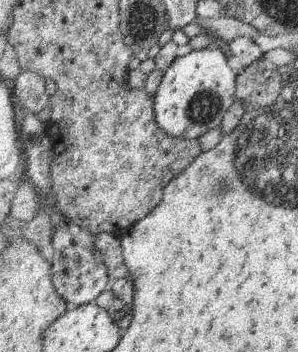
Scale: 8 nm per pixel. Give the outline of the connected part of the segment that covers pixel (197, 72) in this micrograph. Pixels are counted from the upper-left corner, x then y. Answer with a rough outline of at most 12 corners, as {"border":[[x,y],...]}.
{"border":[[219,47],[193,50],[166,71],[159,125],[197,140],[235,101]]}

